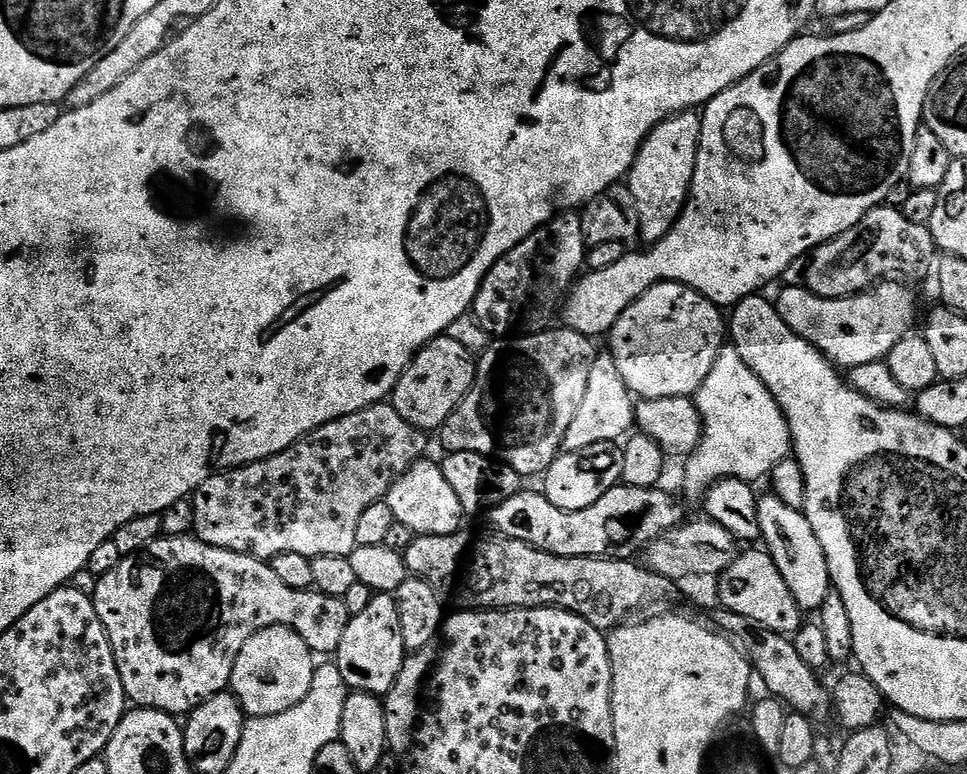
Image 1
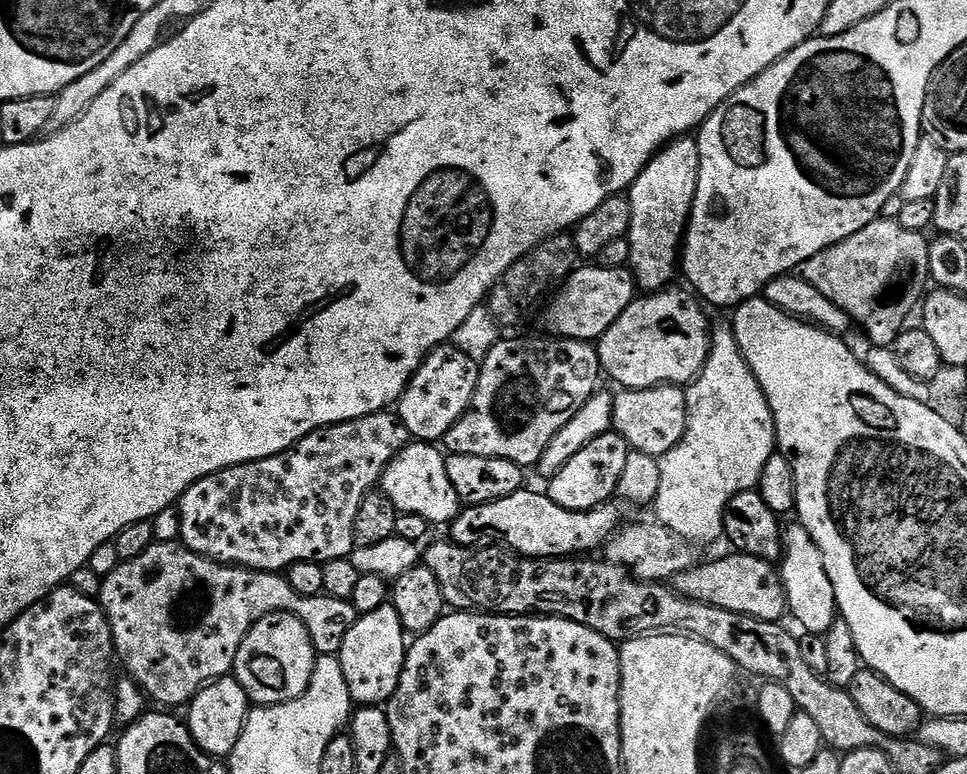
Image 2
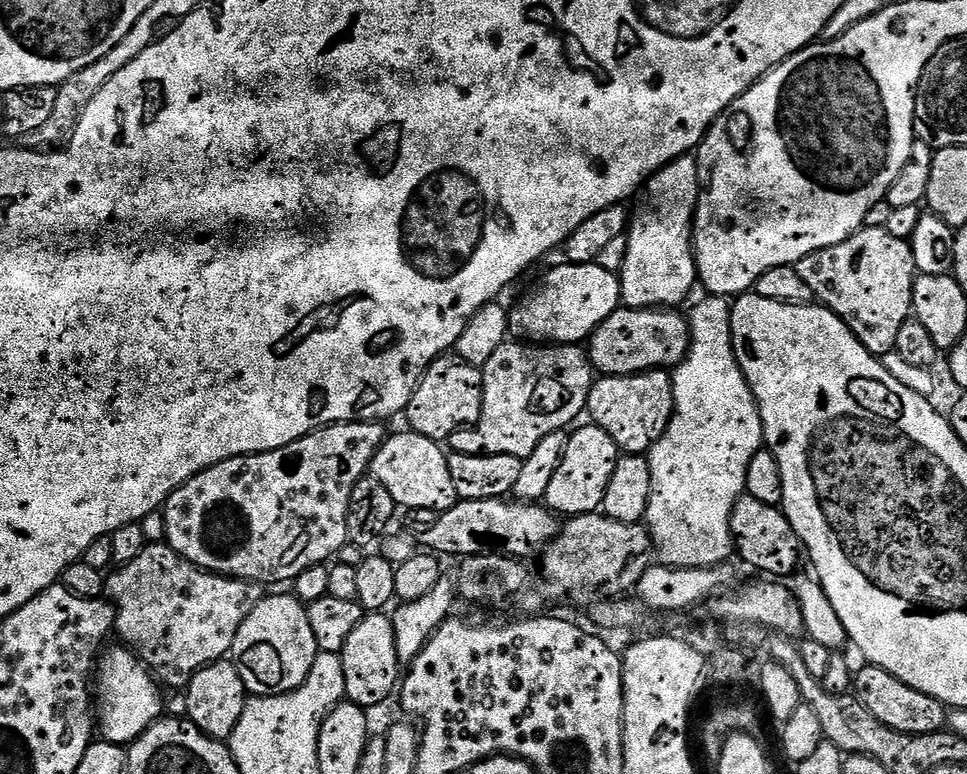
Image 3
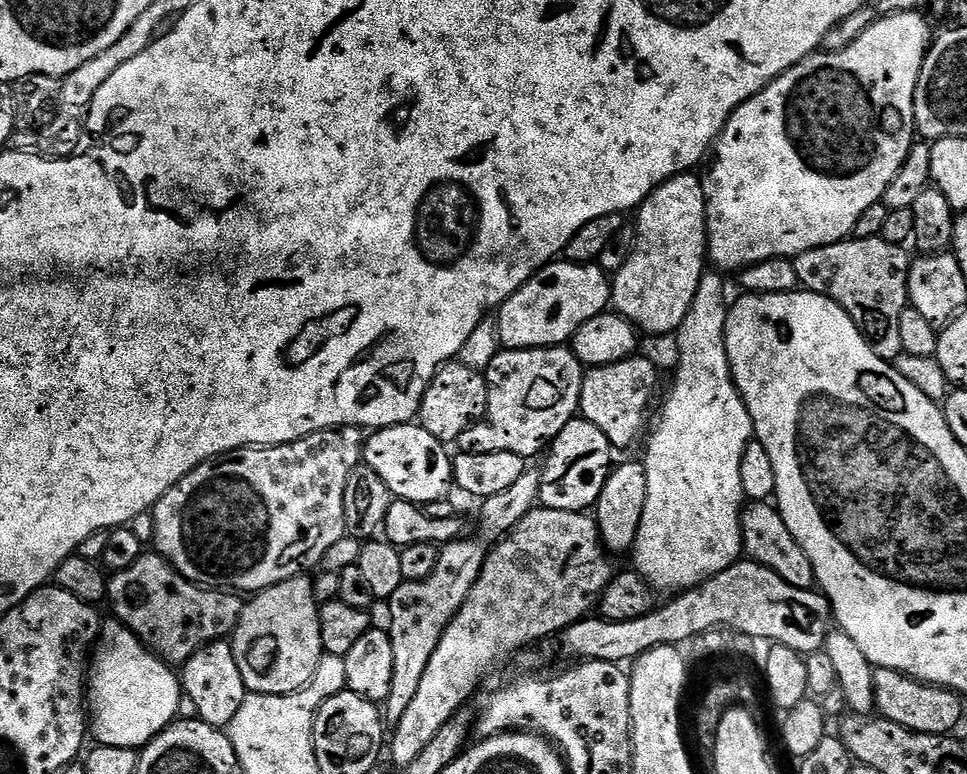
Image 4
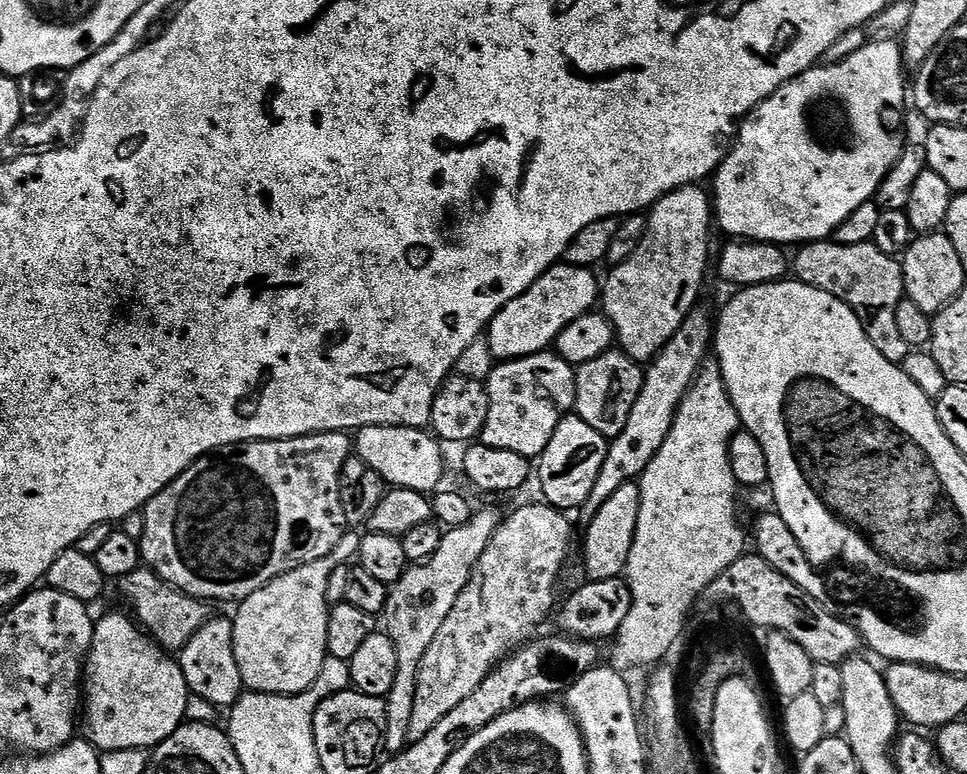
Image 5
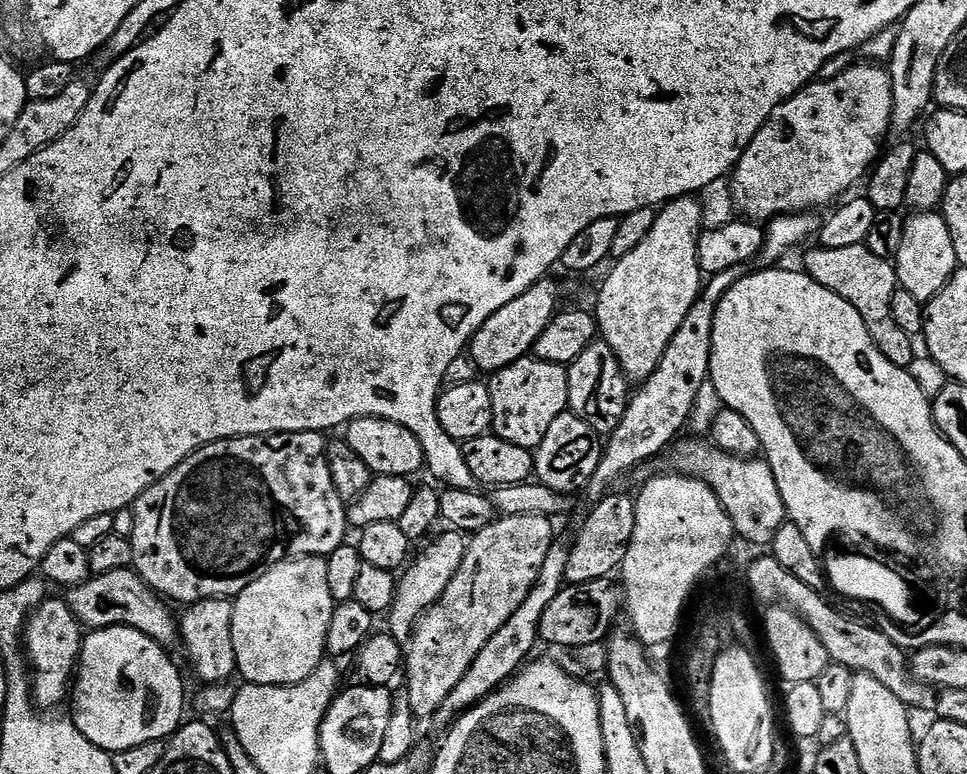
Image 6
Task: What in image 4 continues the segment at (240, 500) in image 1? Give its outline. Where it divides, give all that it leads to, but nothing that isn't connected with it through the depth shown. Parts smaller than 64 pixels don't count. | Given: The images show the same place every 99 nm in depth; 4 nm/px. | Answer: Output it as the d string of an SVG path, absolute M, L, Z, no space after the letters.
M341 428L315 432L289 444L274 444L271 448L239 448L202 462L197 468L190 470L186 478L178 481L152 509L151 513L154 518L152 544L155 551L159 552L163 560L170 562L170 566L178 574L182 574L182 578L200 585L201 588L218 588L237 594L245 594L244 592L255 594L261 592L263 588L274 586L292 576L307 573L309 571L307 568L312 568L315 564L317 567L323 561L326 550L330 550L334 542L338 542L346 535L344 530L346 478L350 478L350 470L354 470L362 462L365 439L365 433L359 428Z

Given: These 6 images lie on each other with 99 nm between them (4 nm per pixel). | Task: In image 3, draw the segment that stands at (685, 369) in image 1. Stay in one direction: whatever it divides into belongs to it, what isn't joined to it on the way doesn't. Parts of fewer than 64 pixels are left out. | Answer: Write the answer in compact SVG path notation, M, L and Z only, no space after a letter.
M621 306L616 309L606 322L602 322L592 332L586 344L588 359L593 369L600 376L633 376L639 372L653 370L671 370L683 360L688 353L688 343L692 341L688 333L688 321L676 310L661 310L659 308L630 308Z

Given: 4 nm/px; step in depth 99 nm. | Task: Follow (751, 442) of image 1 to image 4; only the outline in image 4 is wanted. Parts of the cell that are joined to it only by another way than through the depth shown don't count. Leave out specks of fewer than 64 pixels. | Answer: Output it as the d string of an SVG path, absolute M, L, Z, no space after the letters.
M705 271L704 277L698 282L698 290L694 294L694 302L690 302L690 310L686 310L686 318L682 318L680 327L674 333L676 339L676 352L680 357L676 360L676 377L672 380L672 389L668 392L668 401L660 412L660 421L656 424L656 433L648 440L648 449L644 452L642 463L646 470L646 510L642 510L642 522L638 526L636 543L634 545L634 557L636 556L635 571L639 572L643 580L657 593L679 594L690 588L697 588L712 576L717 576L722 570L737 563L741 559L744 543L740 533L740 514L746 504L746 497L742 488L741 465L747 446L754 440L752 431L752 419L746 410L744 400L732 377L732 367L726 354L726 342L724 331L726 330L726 318L728 317L729 301L724 301L725 277L719 271Z

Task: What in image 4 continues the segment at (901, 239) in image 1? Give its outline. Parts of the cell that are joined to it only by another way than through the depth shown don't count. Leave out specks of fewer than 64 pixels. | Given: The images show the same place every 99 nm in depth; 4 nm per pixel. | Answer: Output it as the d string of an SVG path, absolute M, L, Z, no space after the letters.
M871 236L857 240L849 238L840 240L837 244L827 244L821 248L811 248L802 254L798 254L792 260L796 271L797 281L807 291L817 292L842 306L846 314L859 326L868 345L878 354L878 358L894 362L903 354L902 338L898 338L898 317L902 310L909 307L908 302L908 266L910 256L904 253L905 249L899 244L886 242L880 236Z

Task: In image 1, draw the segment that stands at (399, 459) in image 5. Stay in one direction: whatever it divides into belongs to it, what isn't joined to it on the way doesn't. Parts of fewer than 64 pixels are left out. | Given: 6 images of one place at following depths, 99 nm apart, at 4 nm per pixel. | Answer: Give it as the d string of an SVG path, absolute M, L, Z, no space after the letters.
M425 458L413 464L412 469L401 476L388 491L386 503L394 510L398 524L406 526L416 536L454 536L461 531L460 523L466 520L466 513L458 502L458 494L446 482L446 474L439 463L431 464Z

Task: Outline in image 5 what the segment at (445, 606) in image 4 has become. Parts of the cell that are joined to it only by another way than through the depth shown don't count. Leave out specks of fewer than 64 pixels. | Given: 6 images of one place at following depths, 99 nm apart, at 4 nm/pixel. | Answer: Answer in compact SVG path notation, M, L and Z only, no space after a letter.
M496 508L473 511L465 525L449 528L441 535L438 550L434 550L428 560L422 561L421 564L412 564L404 571L402 578L398 578L398 582L389 587L382 613L382 628L390 642L394 642L394 650L398 650L398 675L394 677L394 686L390 686L390 694L384 700L382 748L385 753L402 752L410 743L410 714L414 710L416 679L422 666L422 658L426 658L426 650L430 642L434 642L438 626L442 626L446 614L450 614L454 602L458 602L458 594L462 594L466 582L470 582L472 568L478 558L482 558L486 546L490 544L490 538L498 530L501 519L502 512Z

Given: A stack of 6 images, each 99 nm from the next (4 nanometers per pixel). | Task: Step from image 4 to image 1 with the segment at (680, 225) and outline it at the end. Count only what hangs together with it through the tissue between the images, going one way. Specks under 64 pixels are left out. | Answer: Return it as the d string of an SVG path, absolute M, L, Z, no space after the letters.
M689 110L663 120L642 142L632 170L626 177L630 194L634 194L638 206L639 239L645 240L645 245L653 246L664 240L688 202L700 145L700 117L699 111Z

